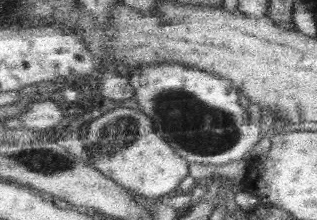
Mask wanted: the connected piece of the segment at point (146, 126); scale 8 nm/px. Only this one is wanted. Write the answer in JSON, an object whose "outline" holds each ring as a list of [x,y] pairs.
{"outline":[[[115,106],[108,113],[95,118],[88,126],[88,135],[86,136],[85,148],[91,156],[91,163],[100,170],[105,176],[108,176],[119,186],[123,186],[128,193],[139,194],[151,200],[159,200],[167,196],[169,192],[179,189],[181,182],[190,175],[190,163],[183,156],[179,156],[176,150],[169,145],[163,136],[155,132],[153,120],[145,114],[133,108]]]}

